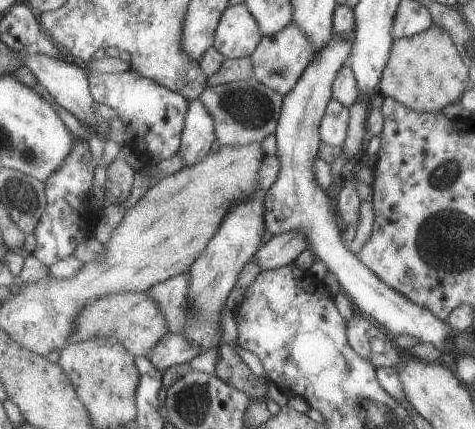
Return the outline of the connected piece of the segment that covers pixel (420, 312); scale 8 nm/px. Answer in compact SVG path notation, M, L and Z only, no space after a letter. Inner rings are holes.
M354 28L348 37L334 32L326 47L316 54L312 62L304 68L299 82L282 97L281 116L276 128L277 155L282 164L280 178L269 189L265 197L265 224L271 234L280 235L287 231L301 231L306 236L308 248L315 259L323 261L338 280L340 290L357 306L359 313L371 316L388 335L408 334L417 338L419 343L432 344L438 351L448 353L452 349L450 326L433 316L426 308L413 304L396 290L389 288L382 280L365 268L348 248L343 248L337 224L331 218L327 196L317 184L312 164L320 146L320 120L324 108L332 98L332 84L337 72L347 64L352 51Z

